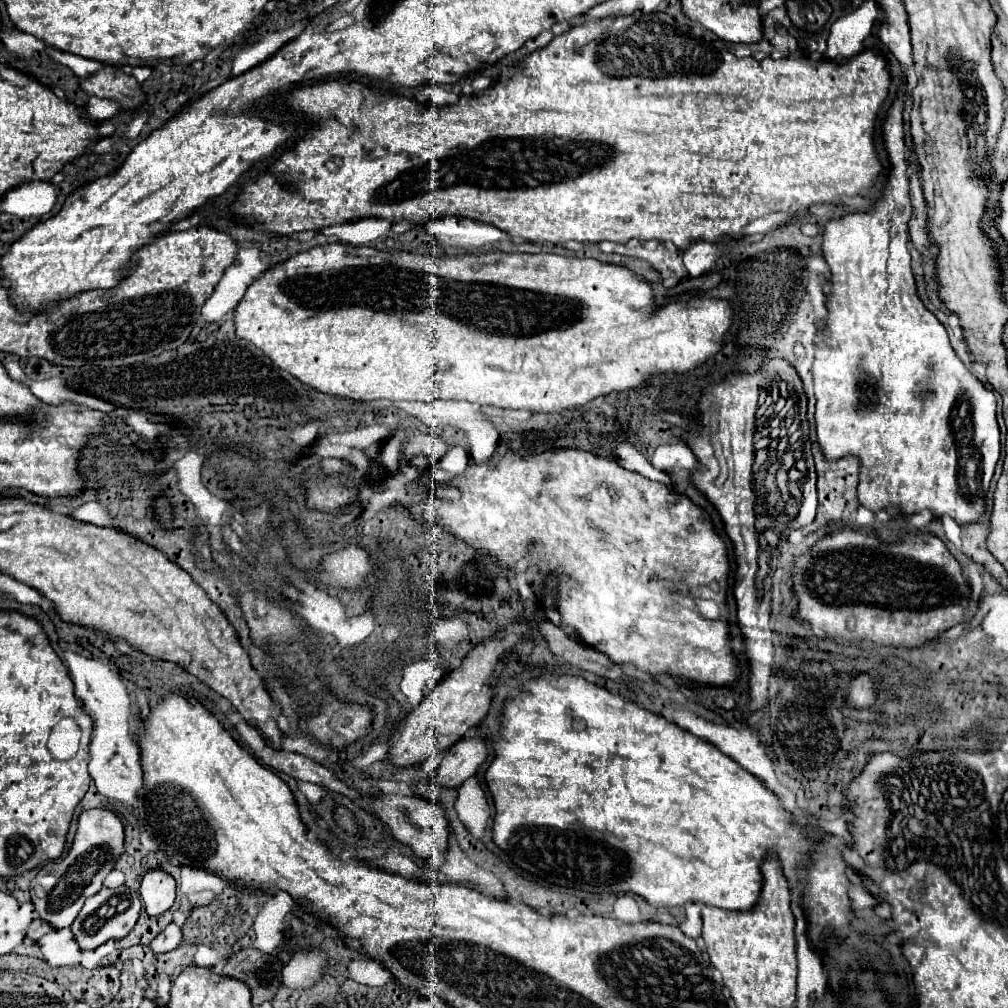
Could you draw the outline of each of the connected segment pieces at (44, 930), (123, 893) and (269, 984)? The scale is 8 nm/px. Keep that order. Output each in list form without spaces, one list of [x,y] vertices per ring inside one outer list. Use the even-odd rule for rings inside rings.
[[[36,918],[34,920],[34,924],[30,924],[30,928],[28,928],[28,936],[32,938],[32,940],[38,940],[38,938],[42,938],[44,934],[48,934],[48,932],[52,932],[54,928],[50,926],[50,924],[46,924],[42,918]]]
[[[102,888],[98,894],[94,894],[78,914],[78,918],[72,922],[72,934],[78,940],[82,950],[94,950],[100,944],[108,942],[110,938],[124,938],[136,924],[138,914],[142,908],[142,900],[138,892],[128,890],[128,888]]]
[[[244,948],[228,958],[222,974],[242,980],[252,992],[252,1004],[258,1006],[272,1000],[282,986],[282,966],[284,962],[274,954]]]

